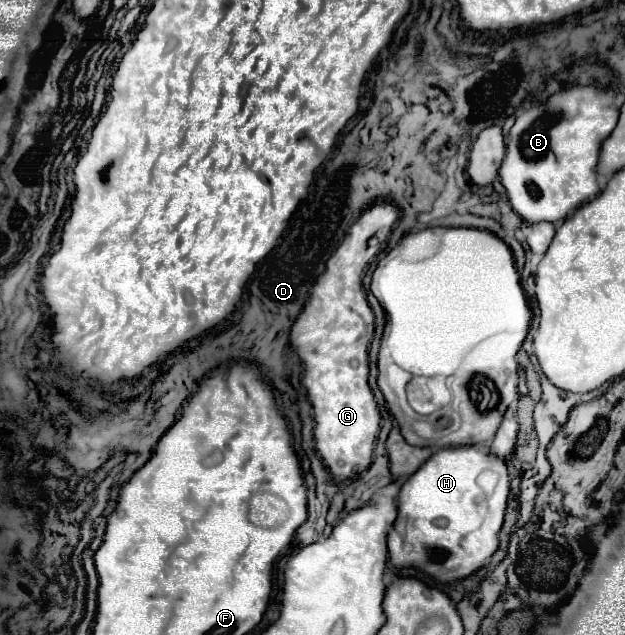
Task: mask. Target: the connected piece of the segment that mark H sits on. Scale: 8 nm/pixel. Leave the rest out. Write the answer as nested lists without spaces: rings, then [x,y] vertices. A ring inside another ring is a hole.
[[[483,445],[475,447],[447,447],[431,455],[401,487],[399,491],[399,513],[389,533],[389,563],[397,569],[415,567],[435,581],[453,583],[473,575],[479,567],[499,547],[499,529],[503,525],[507,497],[509,497],[509,471],[503,459],[489,455],[489,449]],[[435,519],[447,519],[447,527],[437,527]]]

